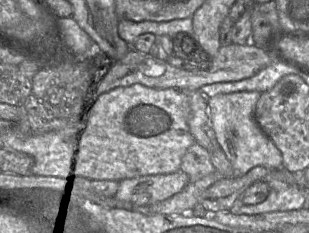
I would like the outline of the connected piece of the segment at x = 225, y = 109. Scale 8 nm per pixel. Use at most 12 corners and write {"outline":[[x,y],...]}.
{"outline":[[260,92],[208,99],[217,142],[242,177],[283,167],[257,124]]}

